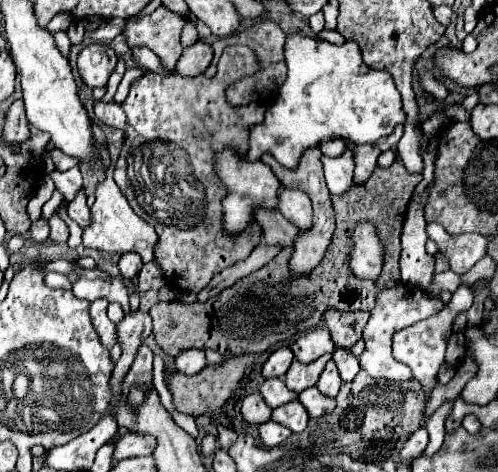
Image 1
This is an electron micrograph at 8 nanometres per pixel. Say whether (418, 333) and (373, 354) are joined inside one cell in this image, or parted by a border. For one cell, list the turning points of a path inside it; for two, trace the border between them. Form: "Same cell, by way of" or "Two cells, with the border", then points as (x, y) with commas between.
Two cells, with the border (414, 377), (411, 368), (407, 364), (399, 362), (393, 356), (393, 336), (397, 332), (417, 324), (417, 322), (438, 314), (444, 308), (444, 305)

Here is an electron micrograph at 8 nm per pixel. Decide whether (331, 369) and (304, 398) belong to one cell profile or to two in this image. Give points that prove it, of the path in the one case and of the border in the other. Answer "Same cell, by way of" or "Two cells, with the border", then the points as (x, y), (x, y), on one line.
Two cells, with the border (316, 386), (319, 389), (319, 392), (322, 392), (323, 394), (330, 396), (331, 398), (335, 397)

